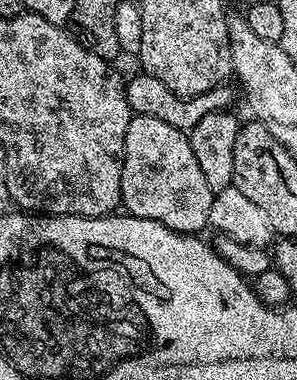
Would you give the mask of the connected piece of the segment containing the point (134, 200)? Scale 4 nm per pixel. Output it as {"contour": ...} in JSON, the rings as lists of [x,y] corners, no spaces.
{"contour":[[[133,115],[130,126],[126,130],[126,146],[122,162],[120,202],[123,211],[129,216],[158,222],[175,232],[200,234],[203,233],[203,228],[209,227],[208,219],[213,195],[214,193],[206,182],[206,177],[198,166],[198,158],[194,158],[194,150],[188,141],[188,133],[179,132],[177,128],[158,118]]]}

